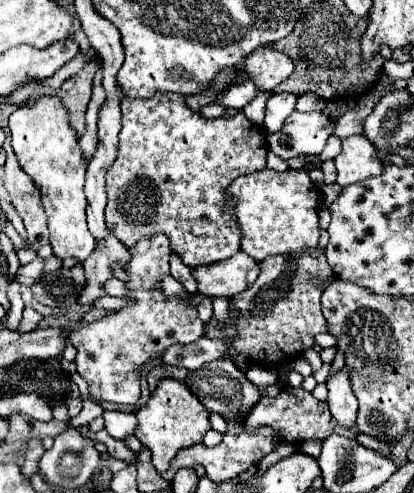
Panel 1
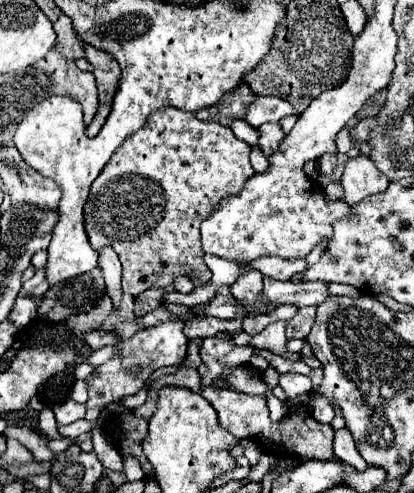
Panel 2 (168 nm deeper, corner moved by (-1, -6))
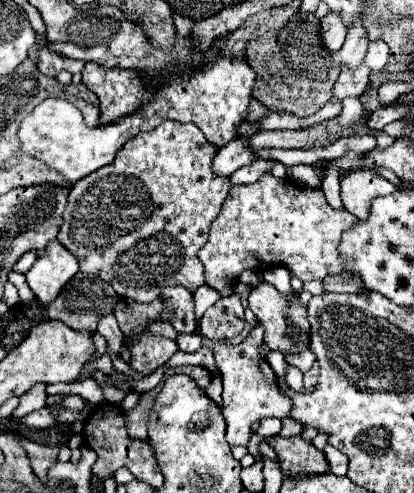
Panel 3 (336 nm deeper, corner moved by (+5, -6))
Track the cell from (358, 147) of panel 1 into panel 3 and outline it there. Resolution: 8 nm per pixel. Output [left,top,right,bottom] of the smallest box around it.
[341,168,397,220]

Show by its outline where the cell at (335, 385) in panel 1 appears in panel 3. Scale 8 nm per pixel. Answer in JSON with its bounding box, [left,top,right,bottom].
[325,446,347,476]

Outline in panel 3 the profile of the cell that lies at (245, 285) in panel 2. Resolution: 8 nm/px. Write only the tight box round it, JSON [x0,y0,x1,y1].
[249,282,309,354]

